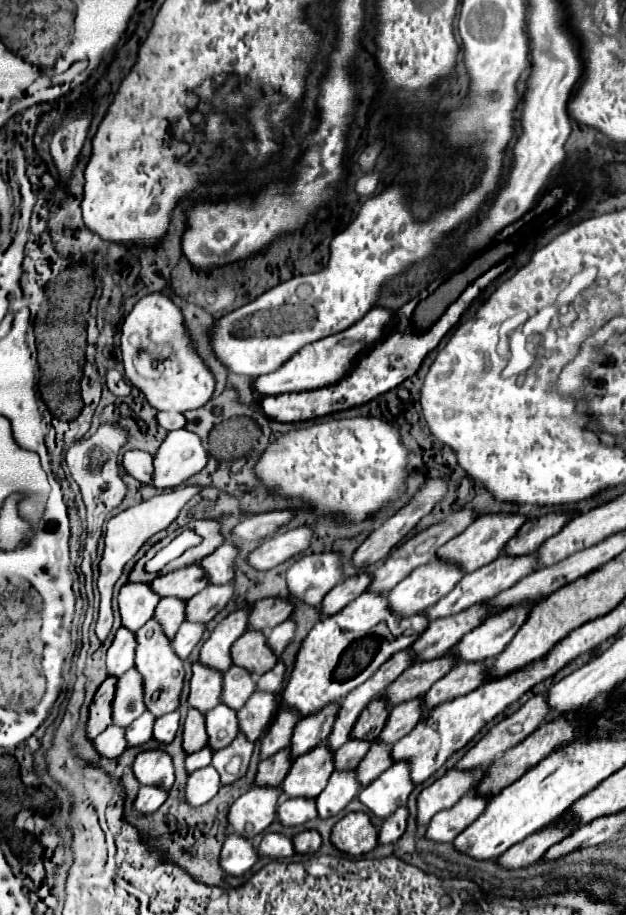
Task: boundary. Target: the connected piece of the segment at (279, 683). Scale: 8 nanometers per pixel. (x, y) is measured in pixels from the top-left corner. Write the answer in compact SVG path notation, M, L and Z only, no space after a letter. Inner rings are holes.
M279 662L277 666L273 666L269 672L265 672L263 676L257 678L257 690L267 690L267 692L281 692L285 682L285 666L283 662Z

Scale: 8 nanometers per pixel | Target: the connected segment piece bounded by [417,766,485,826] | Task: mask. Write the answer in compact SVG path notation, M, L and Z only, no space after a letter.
M485 766L475 772L449 770L433 784L425 786L417 796L417 826L427 826L437 812L449 808L459 798L469 794L475 782L479 782L479 776L483 776L483 772L485 772Z

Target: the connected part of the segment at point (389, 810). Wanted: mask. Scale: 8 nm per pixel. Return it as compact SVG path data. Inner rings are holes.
M395 762L387 772L383 772L373 784L361 790L357 796L361 804L365 804L377 818L389 818L397 808L405 806L407 796L413 790L413 782L409 778L407 762Z

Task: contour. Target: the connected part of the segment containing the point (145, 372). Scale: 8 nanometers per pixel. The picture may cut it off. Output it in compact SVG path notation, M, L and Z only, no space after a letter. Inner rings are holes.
M165 292L141 298L125 318L121 332L125 376L135 388L141 390L155 410L187 412L209 402L215 390L215 378L191 348L191 340L183 328L181 310Z

